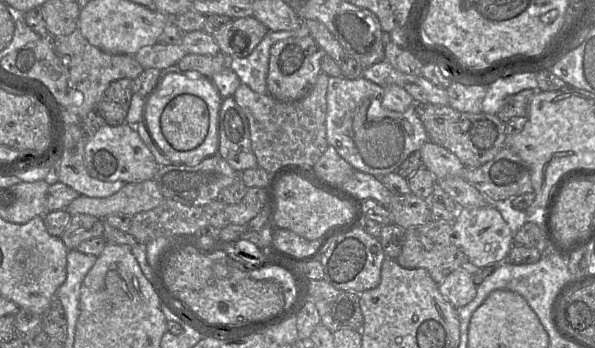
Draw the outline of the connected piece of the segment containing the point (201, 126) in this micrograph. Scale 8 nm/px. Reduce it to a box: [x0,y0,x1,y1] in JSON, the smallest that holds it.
[162,94,209,151]

